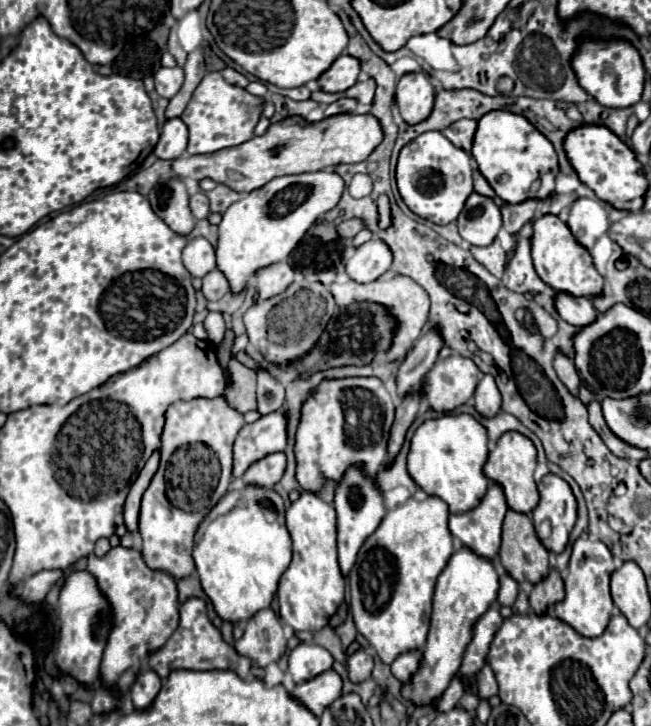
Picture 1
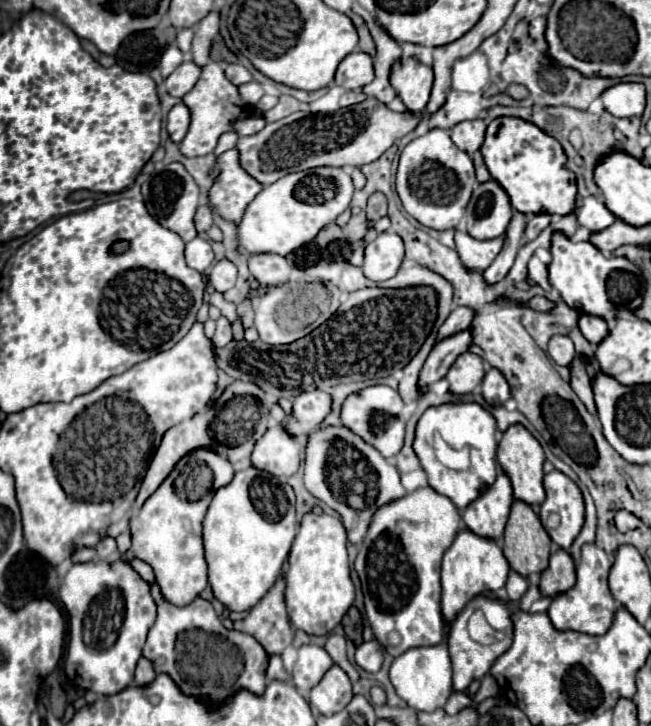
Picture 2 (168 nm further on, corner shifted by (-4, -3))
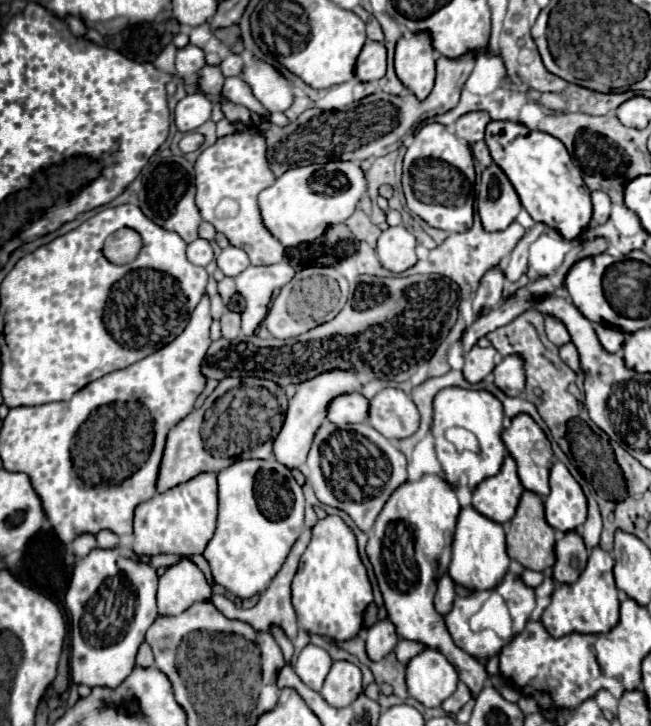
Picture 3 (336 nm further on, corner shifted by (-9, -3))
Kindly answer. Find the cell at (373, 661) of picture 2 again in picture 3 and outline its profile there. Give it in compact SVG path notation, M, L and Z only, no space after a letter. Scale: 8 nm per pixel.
M388 618L378 620L366 632L366 652L372 660L382 660L388 652L392 652L396 642L398 642L398 634Z

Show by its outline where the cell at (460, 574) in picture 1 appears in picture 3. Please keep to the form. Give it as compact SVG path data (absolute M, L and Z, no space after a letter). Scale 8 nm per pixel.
M464 506L458 514L456 534L452 544L452 562L450 562L450 576L456 584L474 590L492 590L500 584L502 576L510 566L510 558L506 554L506 538L502 524L478 514L472 506Z

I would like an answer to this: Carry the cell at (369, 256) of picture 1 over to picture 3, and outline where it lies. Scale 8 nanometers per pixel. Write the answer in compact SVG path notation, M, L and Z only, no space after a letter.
M390 226L382 232L378 240L378 258L392 272L404 272L406 268L416 264L416 238L404 226Z

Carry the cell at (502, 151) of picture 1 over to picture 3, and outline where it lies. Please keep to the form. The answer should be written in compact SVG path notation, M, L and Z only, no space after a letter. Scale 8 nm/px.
M500 120L486 126L486 146L492 160L506 172L514 184L522 206L536 220L562 234L564 240L576 240L588 228L592 218L590 190L586 188L580 170L572 164L566 146L544 132L528 130L522 124Z

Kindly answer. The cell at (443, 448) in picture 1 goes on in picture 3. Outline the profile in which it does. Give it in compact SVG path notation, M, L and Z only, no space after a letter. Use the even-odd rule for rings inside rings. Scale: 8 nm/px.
M450 386L444 388L436 394L434 398L434 422L432 422L432 434L436 438L436 456L444 468L444 476L446 482L456 486L460 476L468 478L470 488L474 488L478 482L482 482L488 476L494 476L506 456L506 446L502 442L502 420L504 420L504 410L502 410L502 402L488 390L466 390L466 388L458 388L458 386ZM450 426L460 426L460 428L468 428L480 444L478 452L458 452L454 448L454 444L450 444L444 438L446 428Z

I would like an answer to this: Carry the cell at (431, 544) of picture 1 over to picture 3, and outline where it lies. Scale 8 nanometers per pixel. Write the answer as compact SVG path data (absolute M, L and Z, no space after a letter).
M424 474L416 482L408 480L388 498L370 530L366 550L384 596L388 618L396 626L398 636L406 640L420 640L430 648L440 650L456 668L458 678L470 688L470 692L478 694L488 680L486 664L470 658L470 654L454 646L442 616L434 608L436 578L448 570L458 512L460 504L456 492L444 476Z

